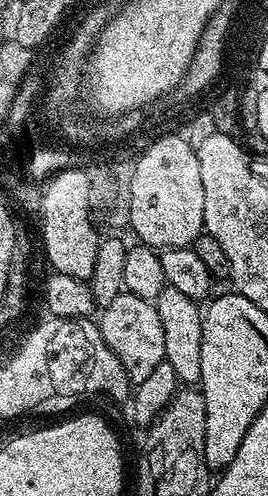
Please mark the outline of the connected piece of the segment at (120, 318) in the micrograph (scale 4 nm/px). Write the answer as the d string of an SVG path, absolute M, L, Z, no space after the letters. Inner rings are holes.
M123 291L120 295L116 295L116 299L112 299L112 303L105 305L101 313L100 328L104 343L112 347L112 355L120 359L131 382L137 383L148 379L149 373L155 367L160 367L160 363L166 359L164 326L160 324L157 304L148 299L140 299L140 295Z

